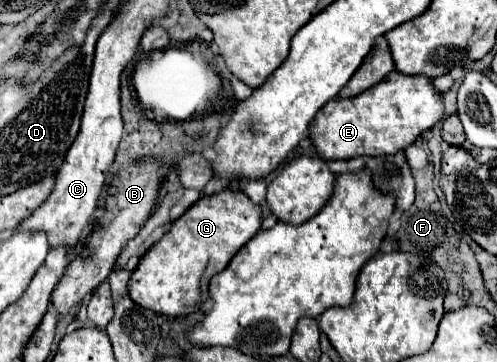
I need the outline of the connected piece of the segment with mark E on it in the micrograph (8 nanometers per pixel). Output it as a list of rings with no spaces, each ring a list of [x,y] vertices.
[[[392,71],[372,89],[352,99],[334,99],[322,107],[310,123],[308,139],[326,161],[394,155],[412,145],[422,131],[440,121],[442,111],[442,95],[432,87],[428,77],[410,77]]]

